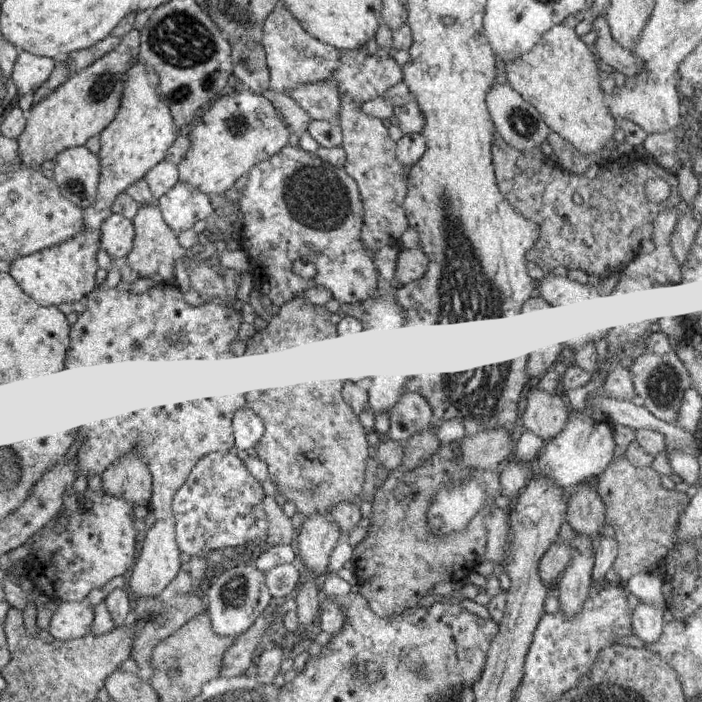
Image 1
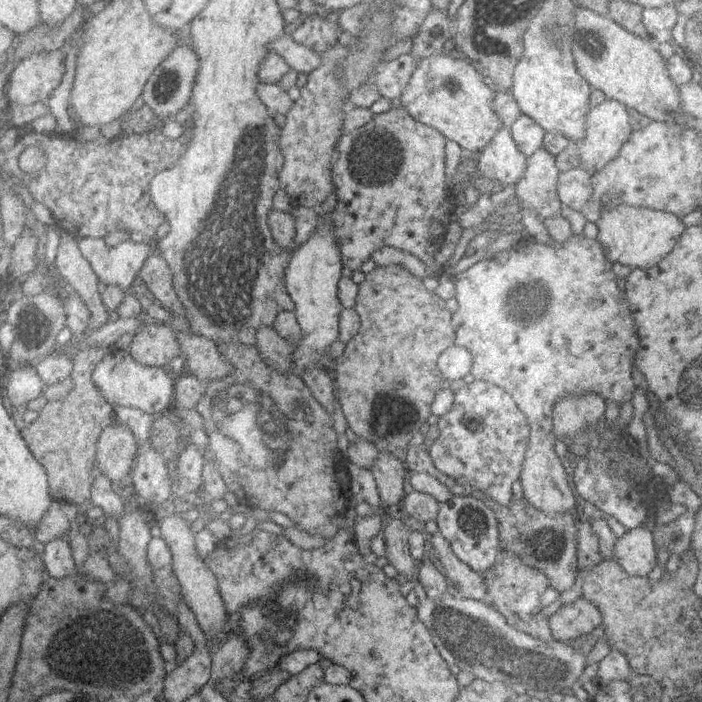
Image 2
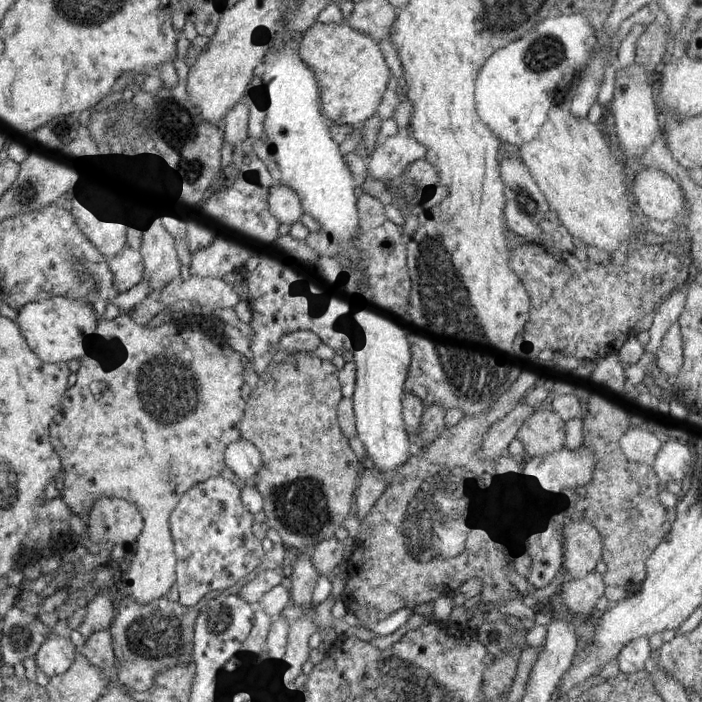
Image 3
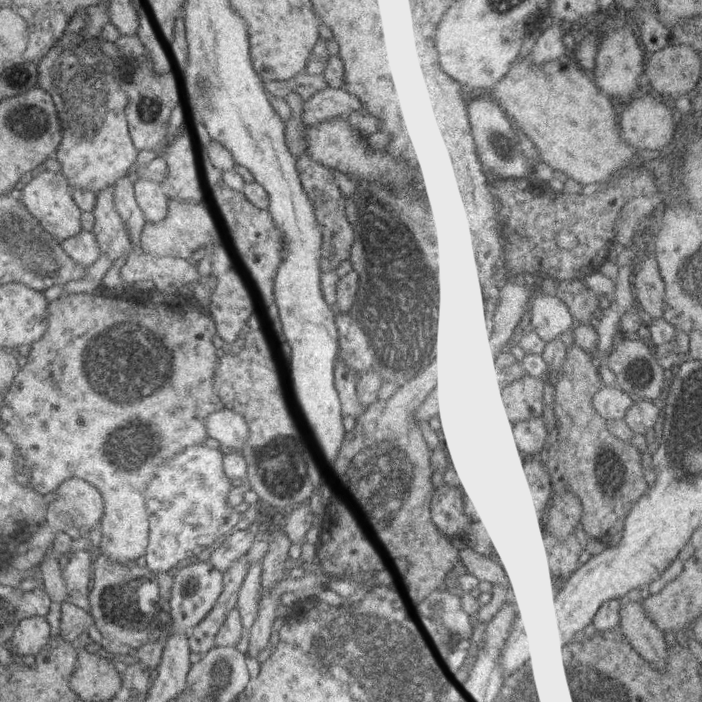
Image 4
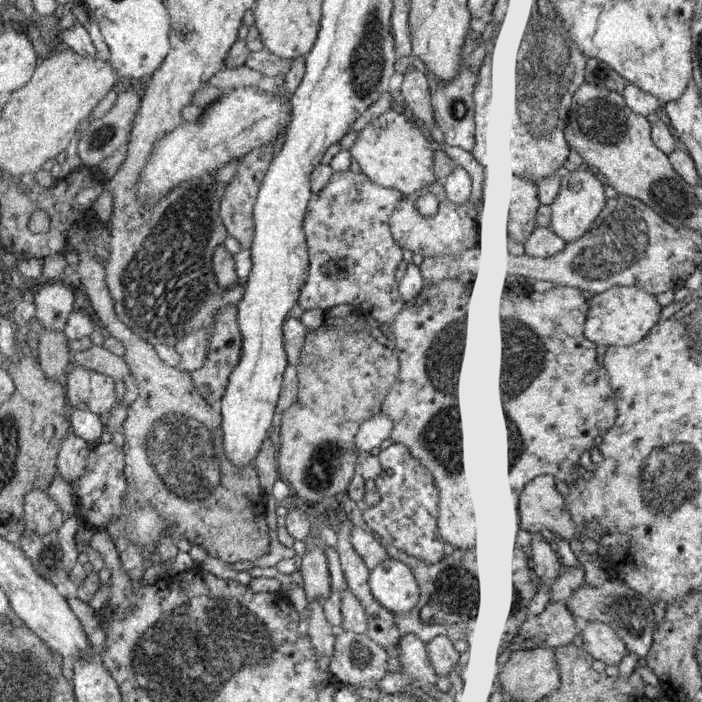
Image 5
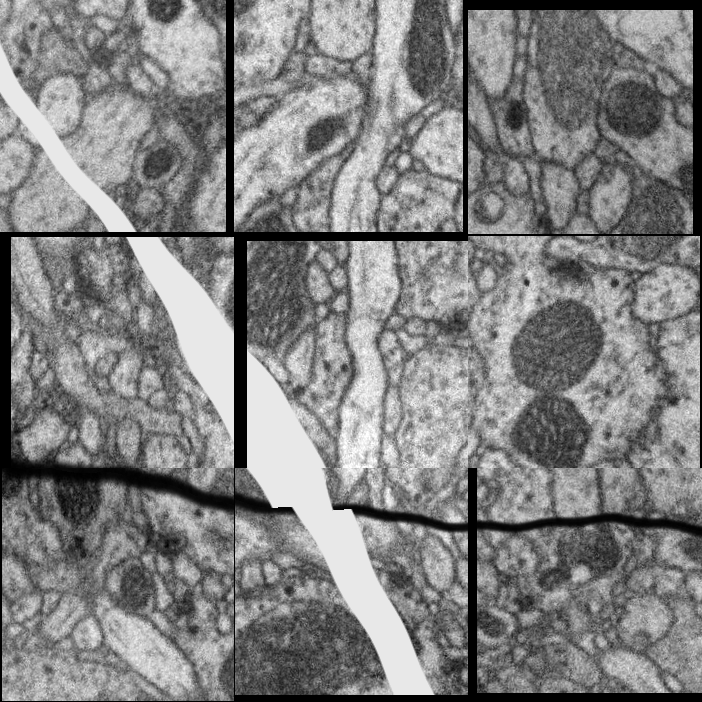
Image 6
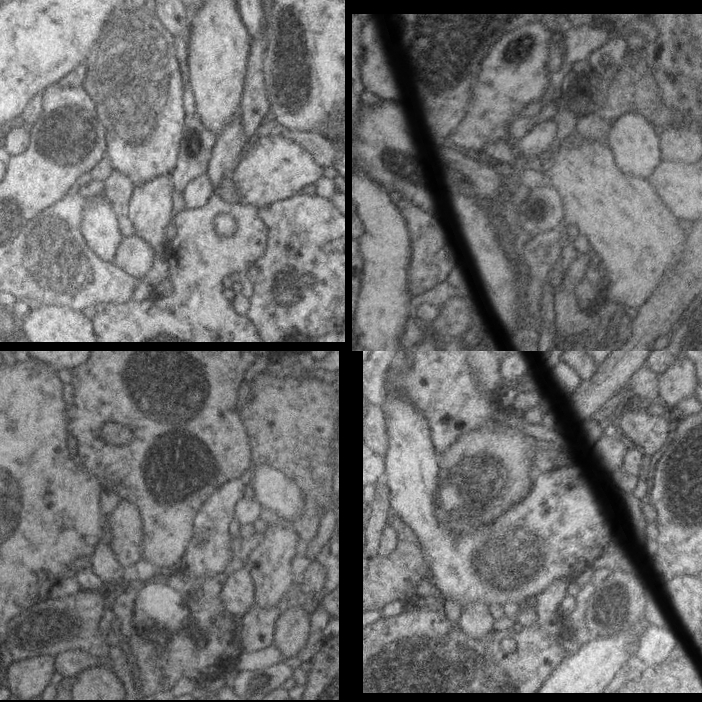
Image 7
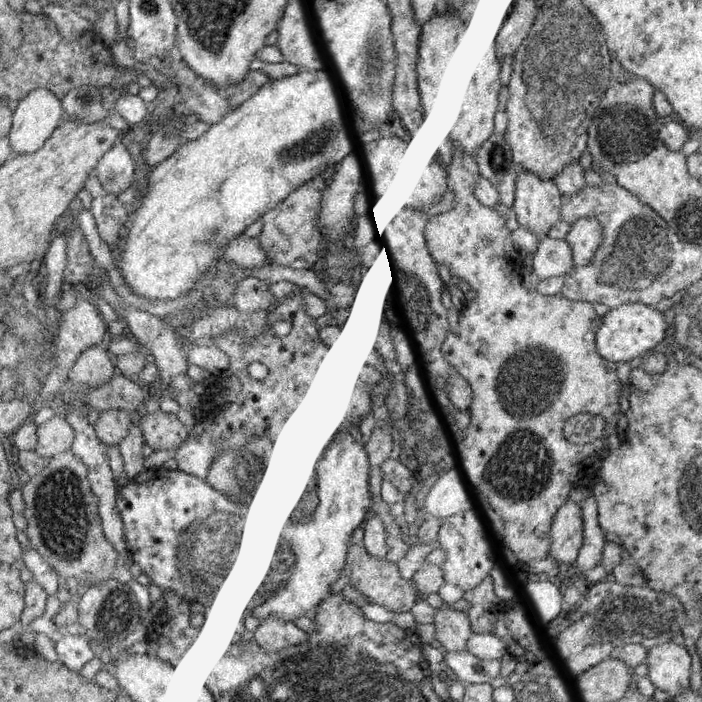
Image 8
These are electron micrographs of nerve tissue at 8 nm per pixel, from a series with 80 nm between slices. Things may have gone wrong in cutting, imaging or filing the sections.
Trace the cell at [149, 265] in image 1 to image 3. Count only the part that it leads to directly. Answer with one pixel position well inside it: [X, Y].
[158, 265]

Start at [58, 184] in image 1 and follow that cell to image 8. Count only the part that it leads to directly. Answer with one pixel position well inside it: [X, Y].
[585, 236]

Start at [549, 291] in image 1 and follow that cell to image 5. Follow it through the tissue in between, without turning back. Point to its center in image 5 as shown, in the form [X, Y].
[54, 302]

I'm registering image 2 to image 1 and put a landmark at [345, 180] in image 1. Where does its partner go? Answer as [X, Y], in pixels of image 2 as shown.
[346, 140]

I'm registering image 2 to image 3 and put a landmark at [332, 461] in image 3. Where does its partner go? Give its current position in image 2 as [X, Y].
[362, 370]

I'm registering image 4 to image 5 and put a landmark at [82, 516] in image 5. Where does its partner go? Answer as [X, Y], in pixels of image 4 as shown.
[480, 545]

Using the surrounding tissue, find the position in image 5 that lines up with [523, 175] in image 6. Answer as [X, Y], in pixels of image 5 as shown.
[463, 175]

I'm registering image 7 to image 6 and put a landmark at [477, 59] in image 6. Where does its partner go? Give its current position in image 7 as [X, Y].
[232, 76]

